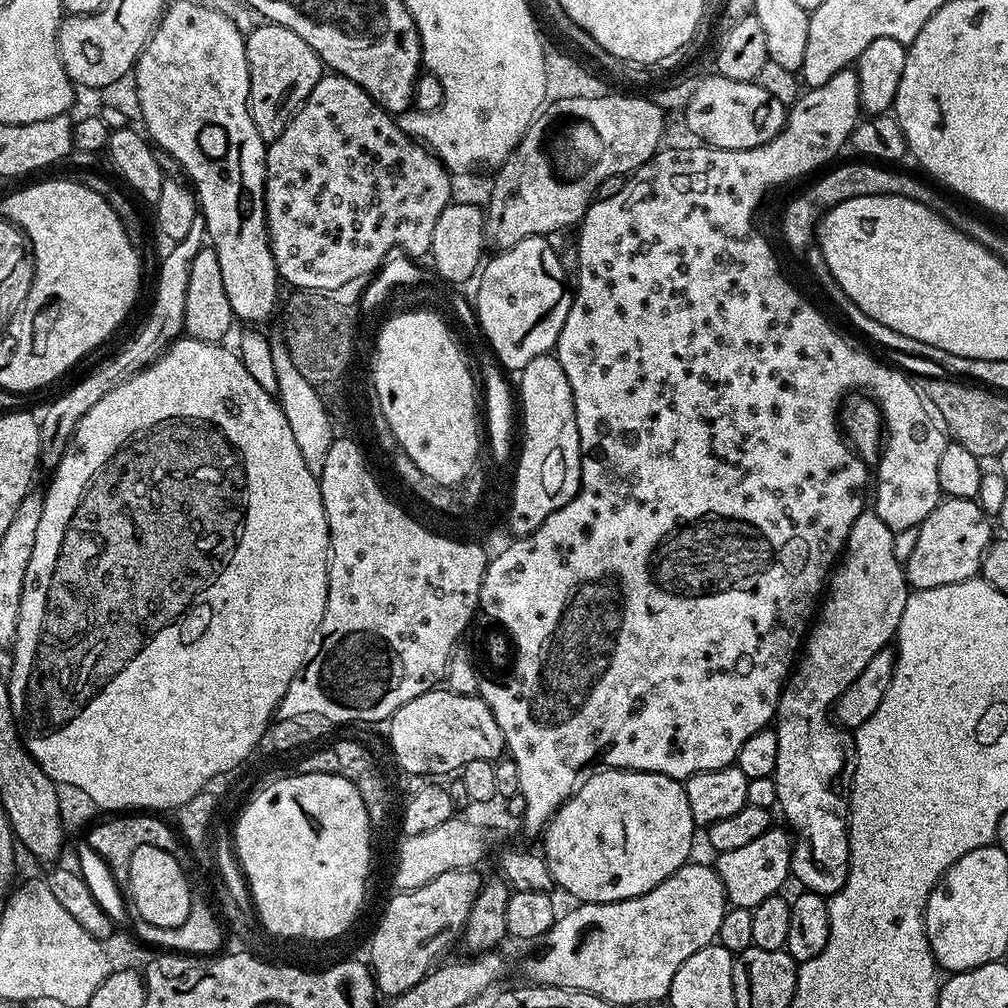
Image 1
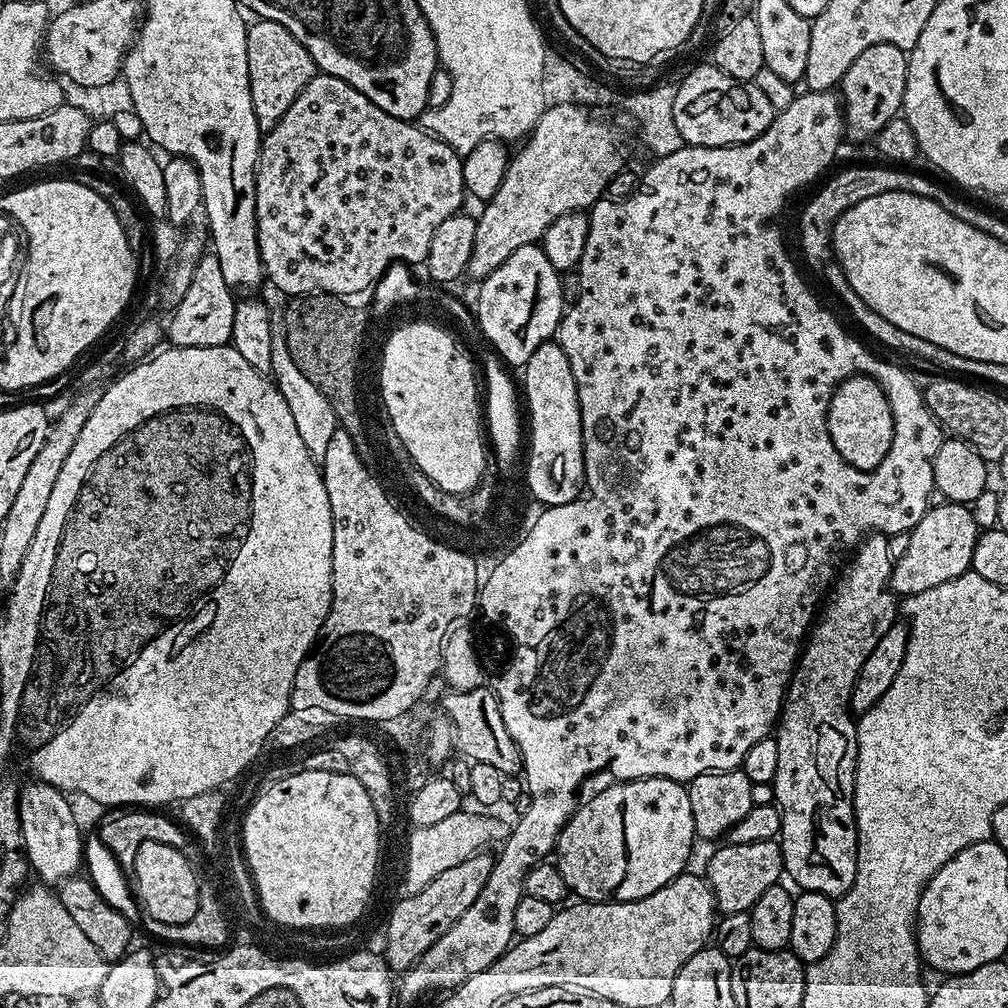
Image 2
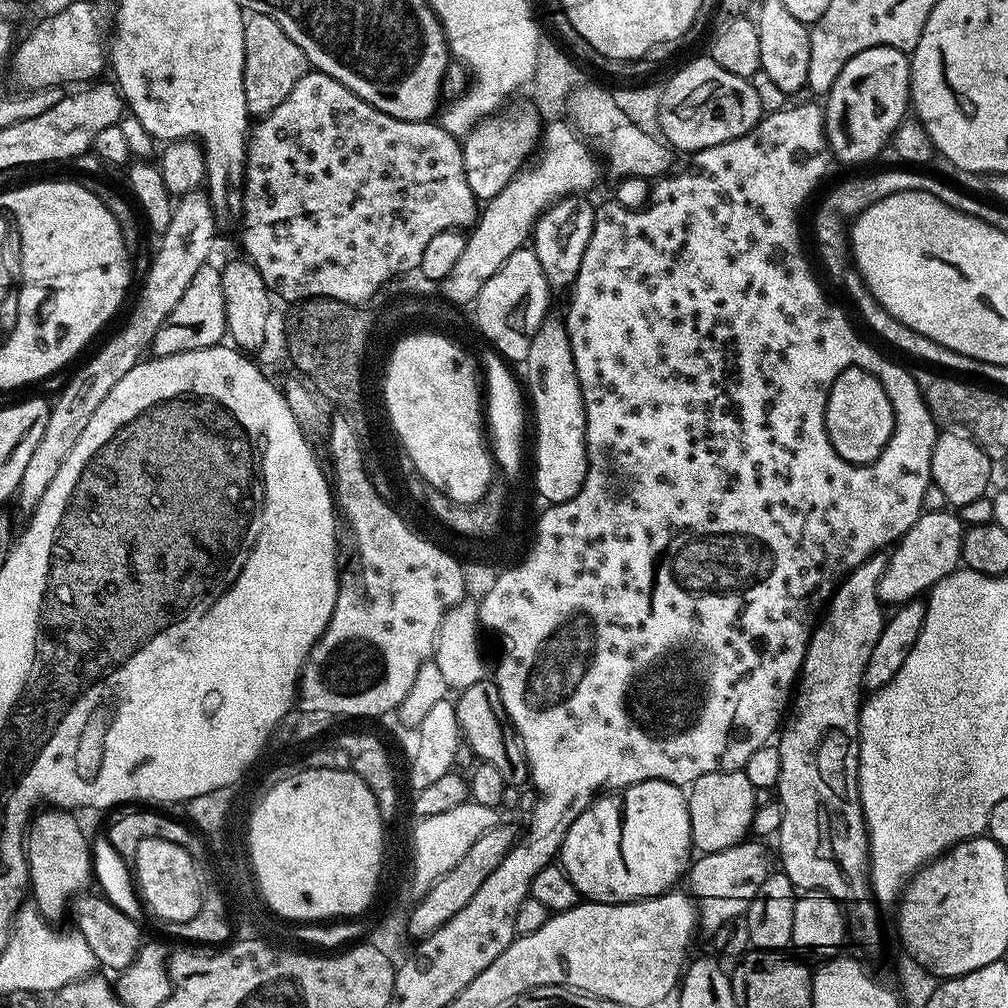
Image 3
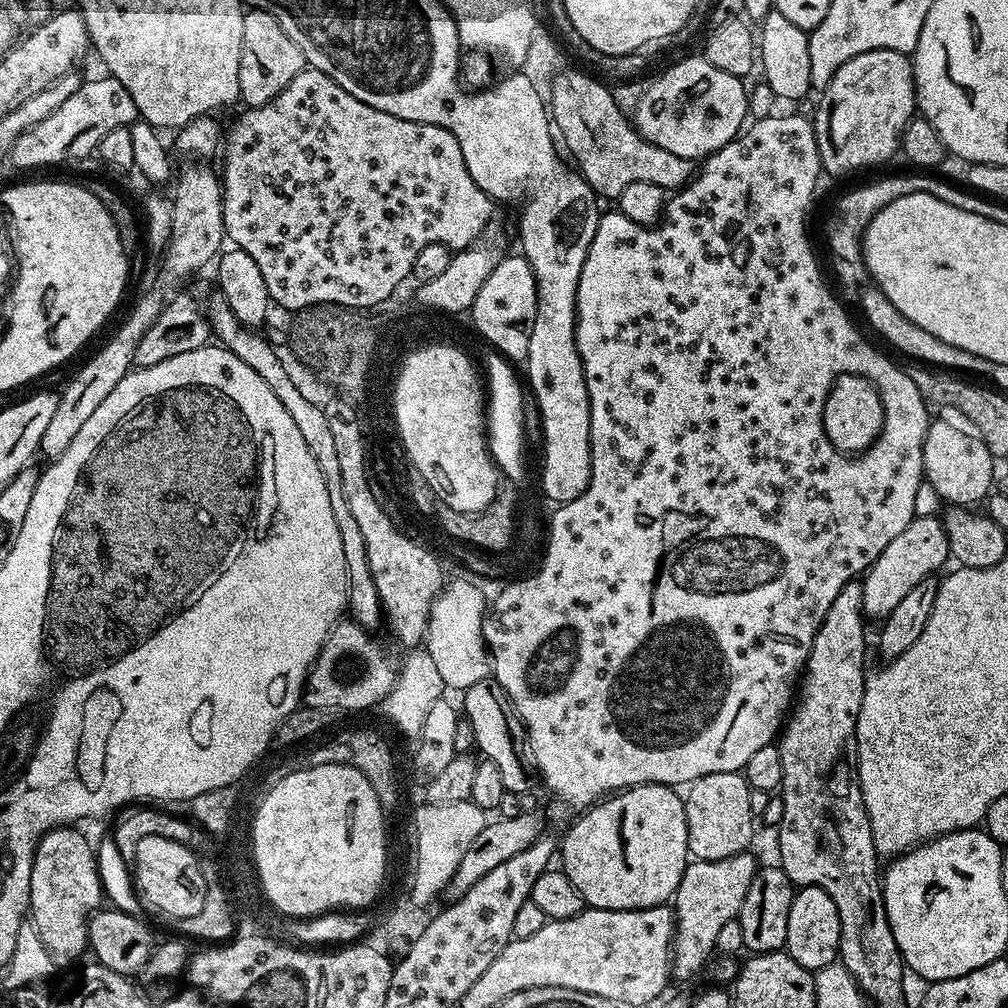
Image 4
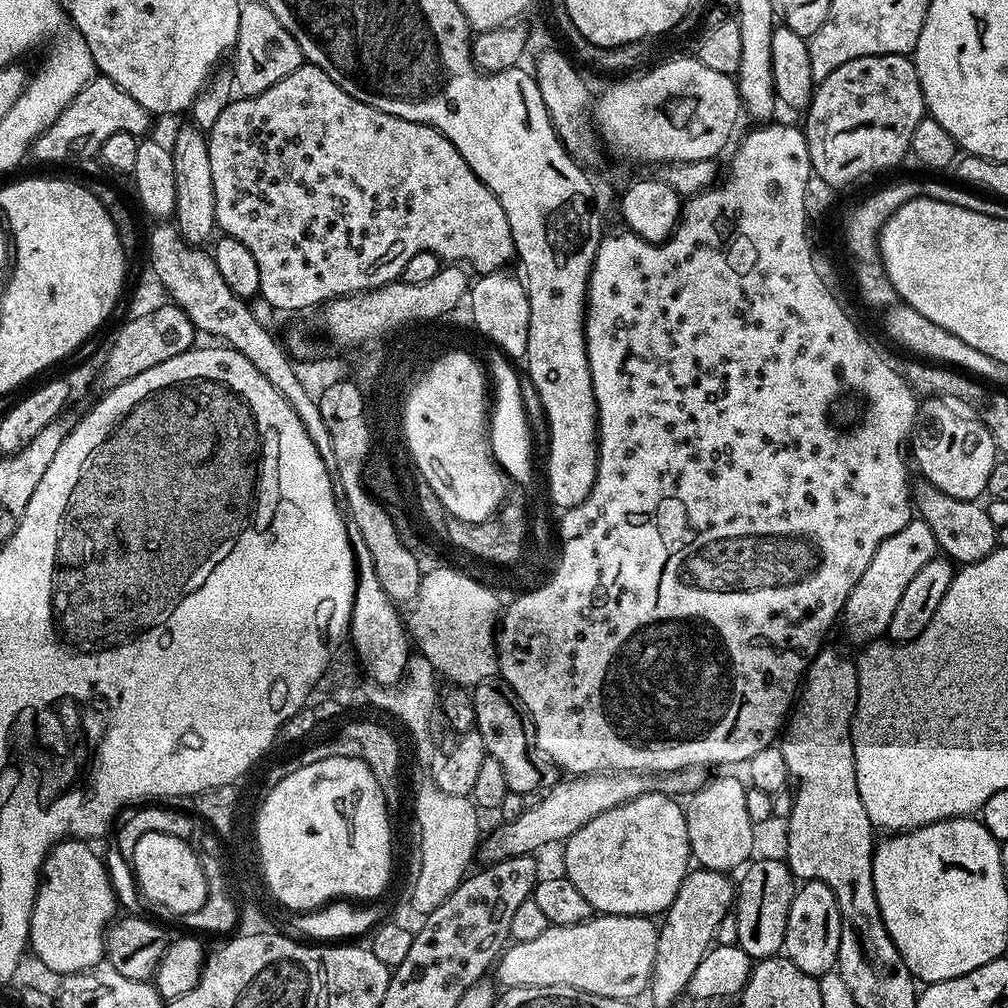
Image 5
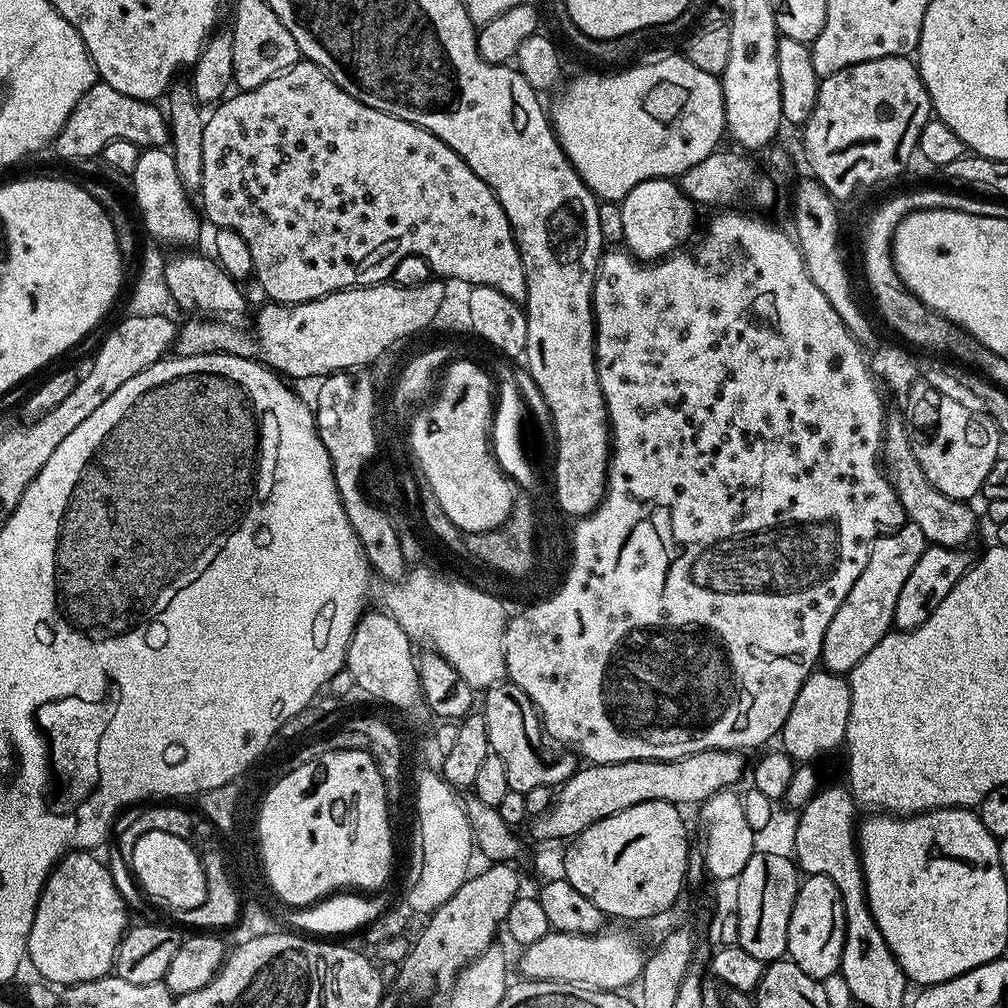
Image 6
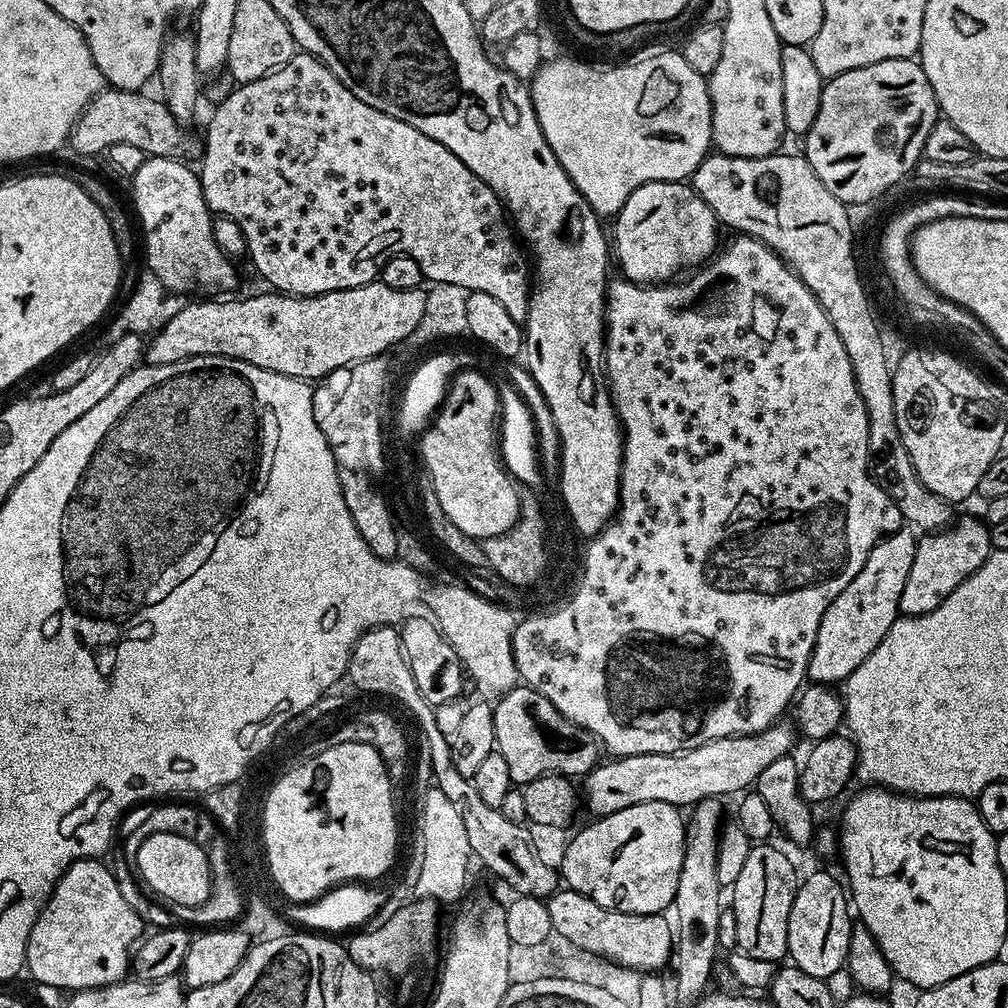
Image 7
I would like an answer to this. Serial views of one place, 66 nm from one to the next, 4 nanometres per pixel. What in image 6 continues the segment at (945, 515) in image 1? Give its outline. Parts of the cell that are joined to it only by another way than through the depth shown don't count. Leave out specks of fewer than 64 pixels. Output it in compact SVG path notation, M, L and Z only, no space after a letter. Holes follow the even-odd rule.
M907 522L898 530L881 534L874 541L872 553L866 562L866 570L858 574L858 582L850 586L850 594L846 594L842 606L838 606L838 614L834 614L834 618L830 618L830 626L826 626L826 638L822 642L820 658L827 671L841 674L851 672L854 666L858 666L858 662L862 662L862 658L866 658L866 654L870 654L870 650L874 650L874 646L878 646L878 642L882 642L882 638L893 627L892 619L894 606L898 606L898 594L902 594L902 586L906 586L906 578L910 578L910 570L914 570L914 562L922 558L927 547L929 543L922 530Z

